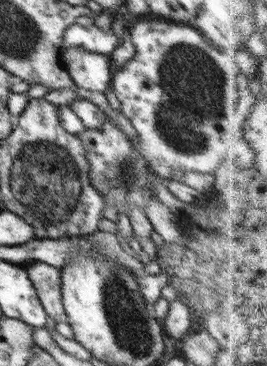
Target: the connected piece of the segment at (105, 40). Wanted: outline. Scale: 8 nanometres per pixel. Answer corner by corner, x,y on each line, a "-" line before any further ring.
71,24
65,32
63,32
63,42
61,42
61,53
66,49
71,49
71,47
81,47
85,51
91,53
100,53
100,54
110,54
119,44
123,43
124,33
129,30
125,29
122,34
122,39
118,39
117,36
113,33
112,29
101,29
99,25
91,25
89,27
84,27
79,24

